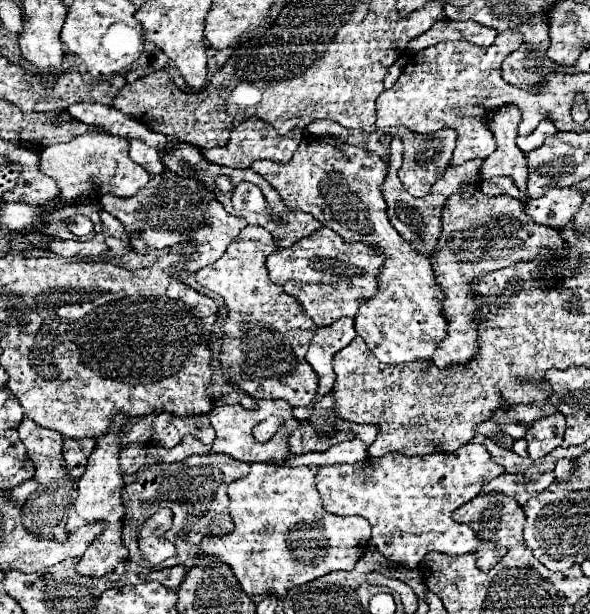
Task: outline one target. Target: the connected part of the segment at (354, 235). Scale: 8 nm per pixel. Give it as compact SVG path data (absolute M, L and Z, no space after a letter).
M305 134L295 156L287 164L277 164L269 160L257 160L251 164L251 170L261 174L283 198L287 210L303 210L321 220L323 226L337 232L345 242L367 242L375 246L385 256L385 264L377 276L377 294L365 300L355 318L355 330L365 340L369 350L385 364L403 364L413 360L429 360L435 352L435 346L445 338L447 318L443 316L443 294L435 284L431 262L421 256L407 240L403 240L387 218L387 204L379 190L387 166L383 158L375 152L349 146L329 134Z

